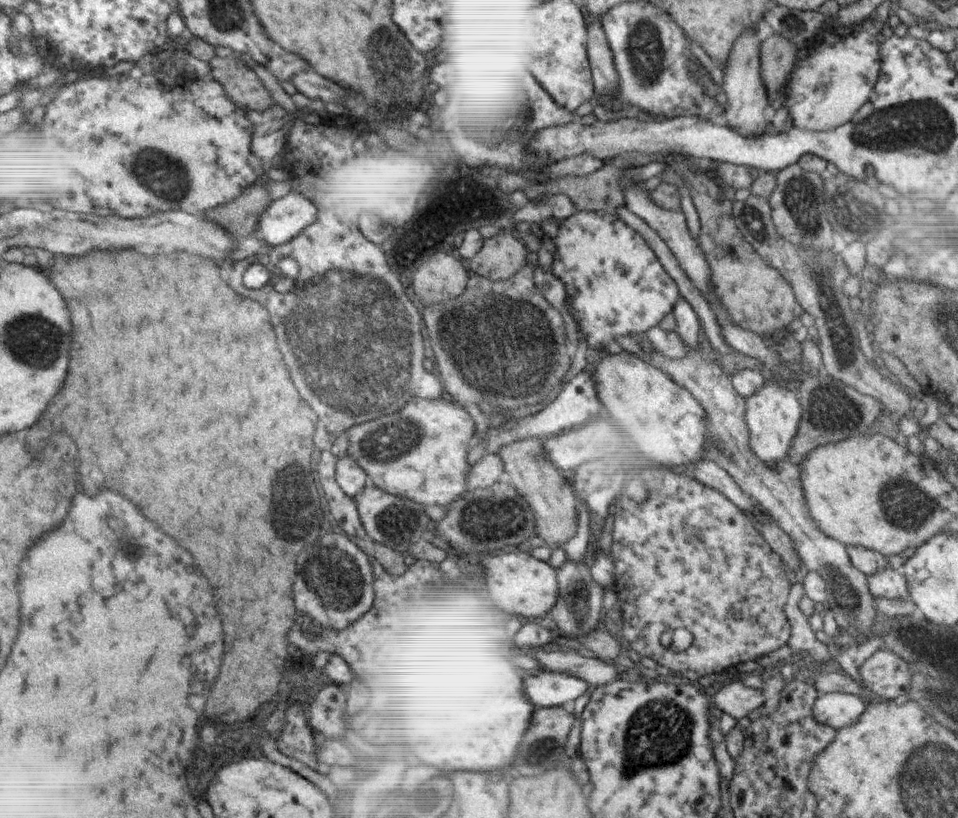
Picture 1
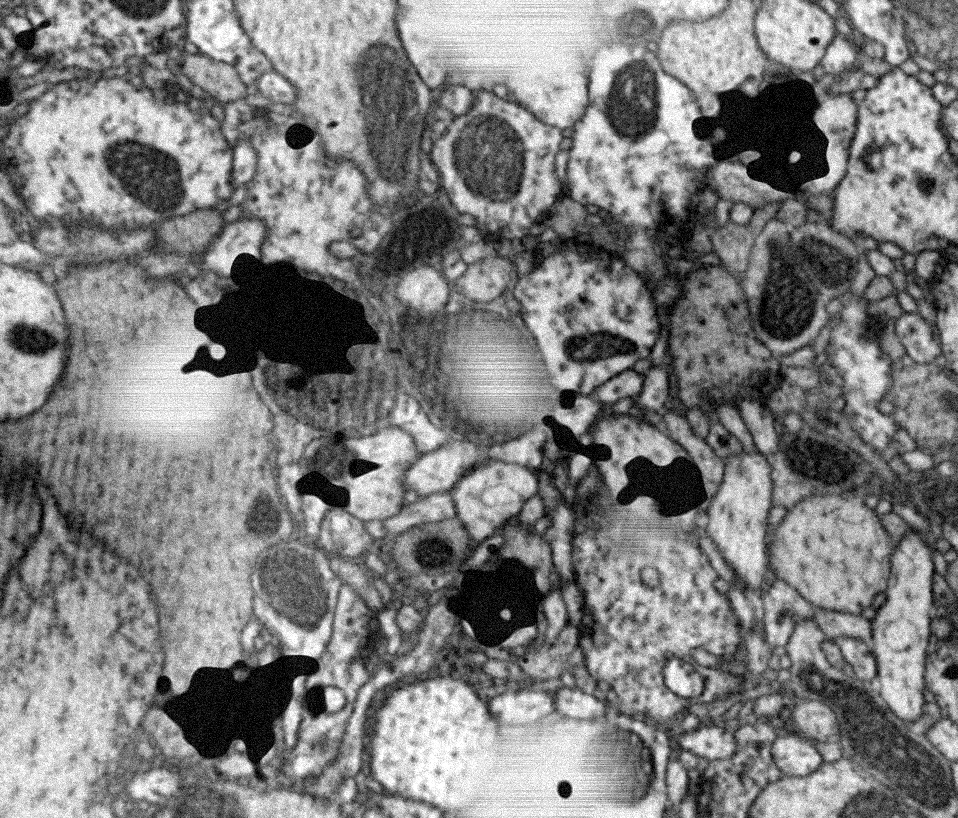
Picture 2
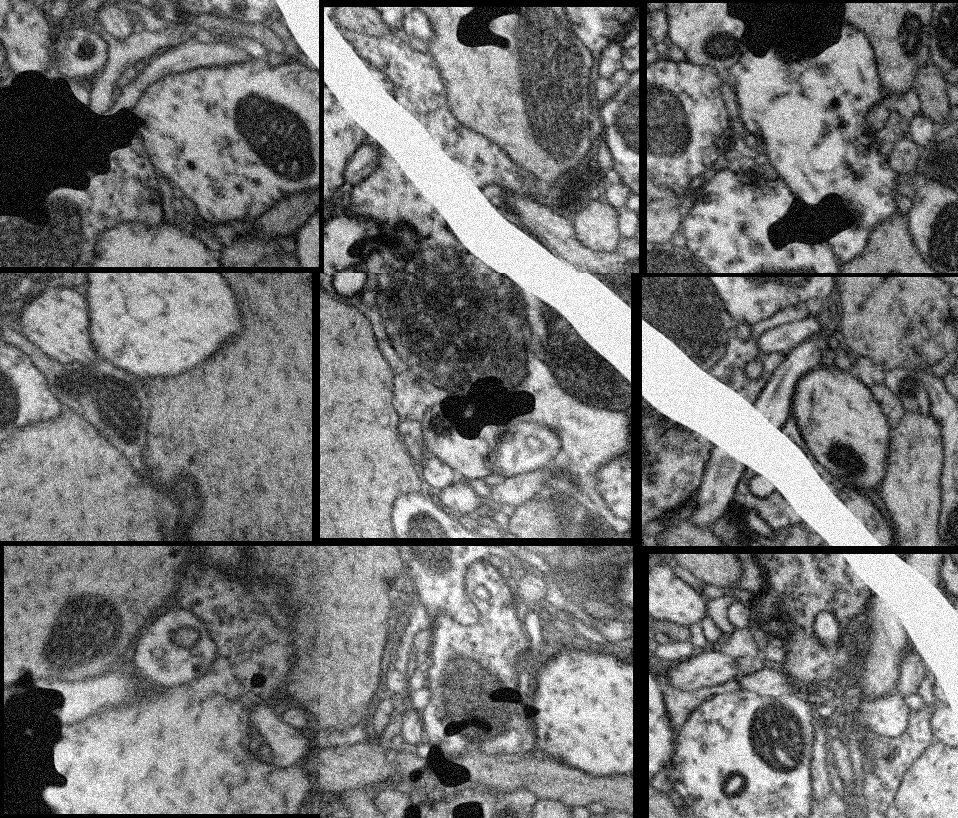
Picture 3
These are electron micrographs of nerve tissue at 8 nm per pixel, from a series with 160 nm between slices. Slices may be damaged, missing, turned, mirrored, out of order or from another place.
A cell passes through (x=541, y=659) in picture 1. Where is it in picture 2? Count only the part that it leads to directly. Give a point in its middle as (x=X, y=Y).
(x=571, y=702)

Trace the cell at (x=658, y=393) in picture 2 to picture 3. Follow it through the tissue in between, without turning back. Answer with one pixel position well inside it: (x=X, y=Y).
(x=769, y=412)

